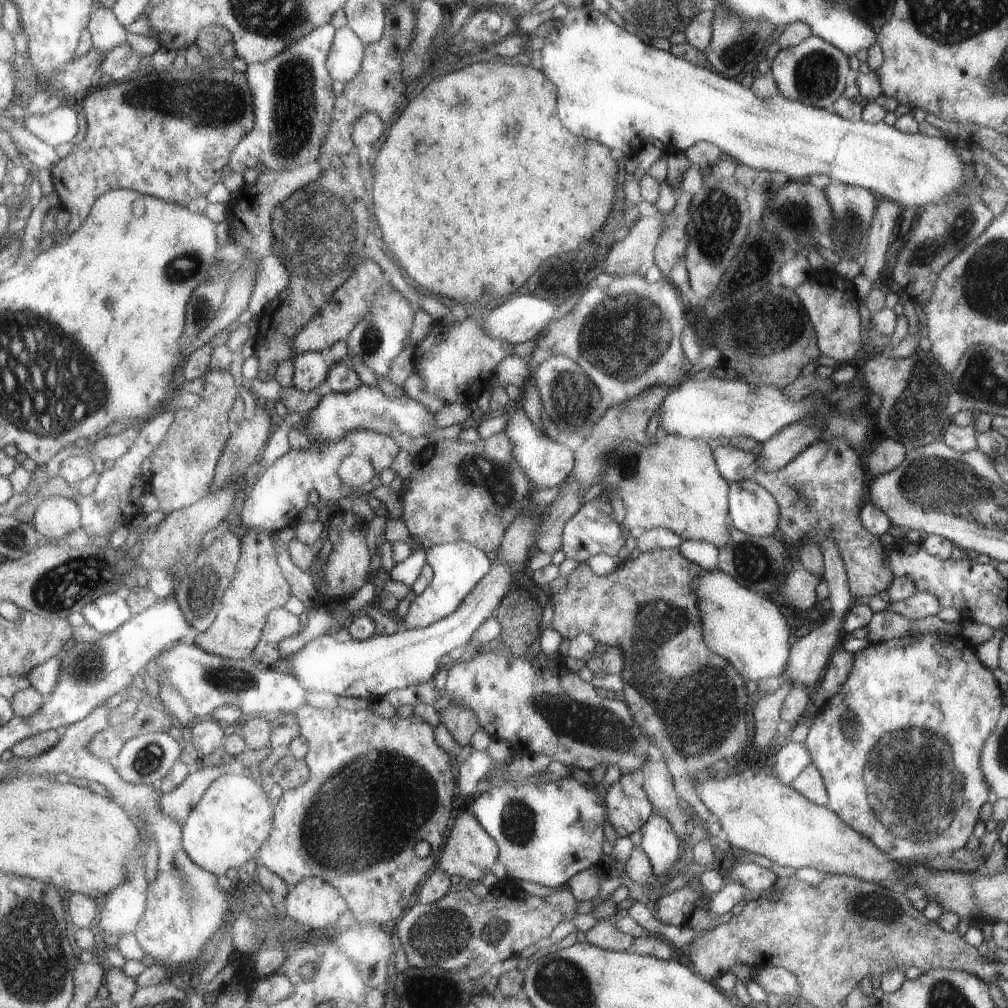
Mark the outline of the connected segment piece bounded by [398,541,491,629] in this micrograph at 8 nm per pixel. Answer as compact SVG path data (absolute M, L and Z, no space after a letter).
M465 541L428 546L427 551L433 578L426 589L412 600L405 618L398 621L400 627L404 629L426 627L450 617L470 596L478 581L490 570L491 556Z

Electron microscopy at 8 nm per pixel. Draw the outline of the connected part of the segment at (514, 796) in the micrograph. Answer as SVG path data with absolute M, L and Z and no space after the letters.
M567 776L545 784L511 785L505 782L501 786L490 786L487 791L475 795L469 805L475 820L498 845L498 859L504 866L506 883L526 880L557 889L566 885L567 880L577 872L597 866L604 840L602 829L605 808L601 801L603 798L598 797L594 789L586 788L584 783Z

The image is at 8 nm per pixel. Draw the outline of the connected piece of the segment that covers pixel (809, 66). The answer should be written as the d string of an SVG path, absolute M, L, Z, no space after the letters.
M811 35L795 46L779 49L770 63L768 73L783 98L826 109L842 96L847 78L848 58L829 42Z

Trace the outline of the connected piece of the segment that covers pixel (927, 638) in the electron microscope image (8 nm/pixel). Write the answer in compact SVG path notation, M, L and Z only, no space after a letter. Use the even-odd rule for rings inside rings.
M913 634L903 638L869 643L862 650L853 653L851 670L841 684L841 688L835 696L831 696L823 707L814 715L813 722L803 740L811 764L817 768L821 775L825 792L827 810L851 828L867 838L877 850L882 850L896 861L909 863L911 858L925 858L925 856L937 856L939 854L951 854L959 850L971 836L971 831L978 820L979 808L987 800L989 786L983 778L979 754L985 744L985 738L989 736L995 726L995 722L1001 710L1003 694L993 678L992 670L985 668L975 656L974 646L962 634ZM845 722L851 722L851 734L845 734Z

